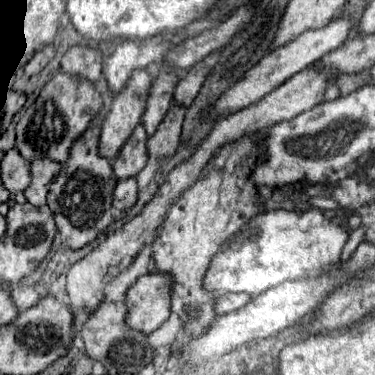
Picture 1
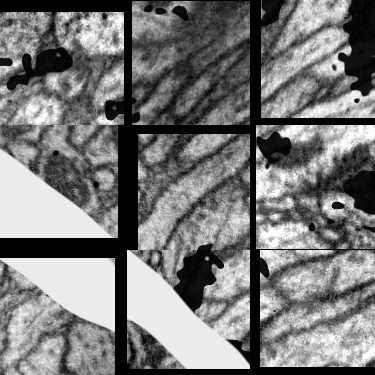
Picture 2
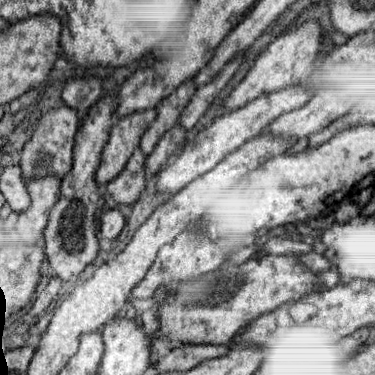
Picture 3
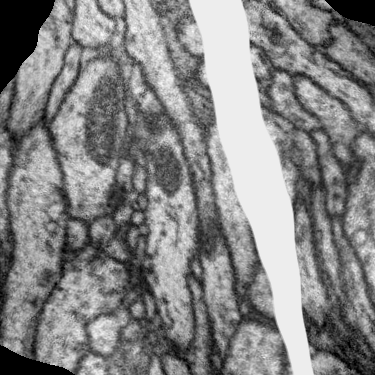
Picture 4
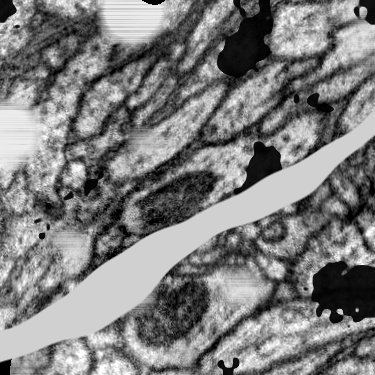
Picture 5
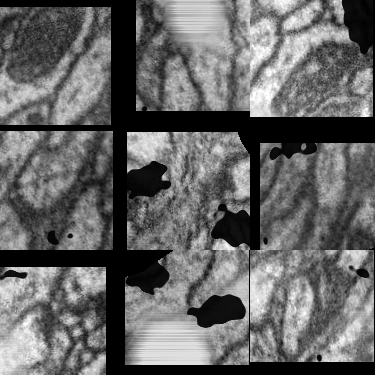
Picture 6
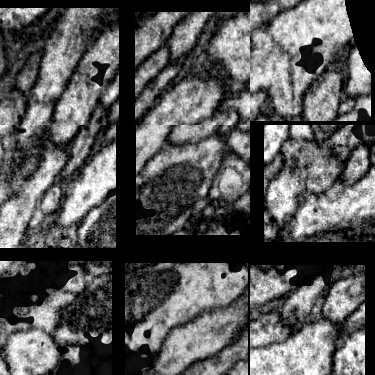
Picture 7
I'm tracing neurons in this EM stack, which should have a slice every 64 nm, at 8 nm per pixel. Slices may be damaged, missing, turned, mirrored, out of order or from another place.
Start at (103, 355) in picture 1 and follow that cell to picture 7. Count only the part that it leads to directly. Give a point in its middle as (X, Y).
(29, 354)

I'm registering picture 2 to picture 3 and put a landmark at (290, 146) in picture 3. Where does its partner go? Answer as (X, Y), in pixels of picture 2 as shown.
(298, 106)

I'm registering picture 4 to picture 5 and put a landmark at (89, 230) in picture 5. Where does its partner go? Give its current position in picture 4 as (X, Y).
(160, 62)

